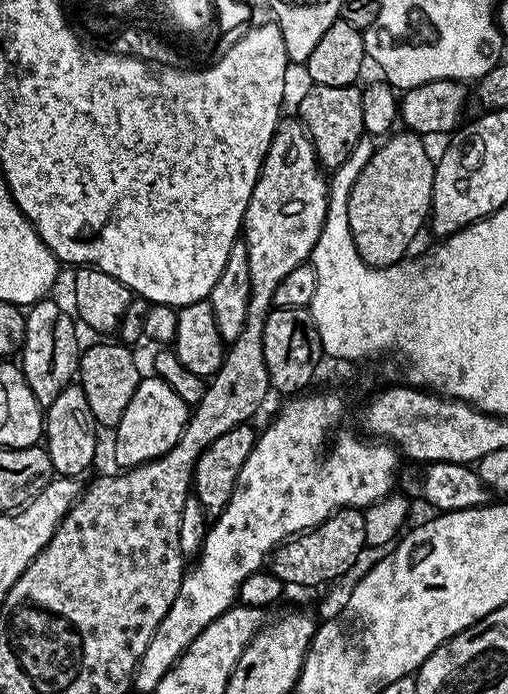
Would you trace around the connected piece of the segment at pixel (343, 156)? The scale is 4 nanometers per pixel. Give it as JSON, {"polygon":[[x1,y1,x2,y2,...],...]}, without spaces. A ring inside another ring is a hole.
{"polygon":[[312,84,309,89,309,92,300,100,298,119,308,129,308,137,312,139,321,169,340,168,347,162,348,156,355,154,356,147,360,144,360,136,365,135,362,126,362,91,356,86,347,88,346,86,322,86,321,84]]}

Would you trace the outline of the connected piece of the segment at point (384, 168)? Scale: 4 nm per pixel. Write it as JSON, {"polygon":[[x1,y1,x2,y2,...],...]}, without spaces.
{"polygon":[[397,131,381,143,384,145,365,162,364,169,355,173,356,181,348,199,350,234,354,238,354,246,362,262,366,262,372,268,385,268,391,264,399,264,409,255,408,247,415,242,420,227,423,224,425,227,429,223,436,166,434,156,428,153,428,148,423,143,427,144,415,132]]}

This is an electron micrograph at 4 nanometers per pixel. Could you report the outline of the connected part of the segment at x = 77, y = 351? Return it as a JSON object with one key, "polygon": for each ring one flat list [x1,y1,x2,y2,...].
{"polygon":[[52,298,37,300,27,309,24,317,24,343,22,345,22,371,34,398,41,406,47,406,73,383,80,366,82,343,76,337,77,321,73,313,68,312]]}

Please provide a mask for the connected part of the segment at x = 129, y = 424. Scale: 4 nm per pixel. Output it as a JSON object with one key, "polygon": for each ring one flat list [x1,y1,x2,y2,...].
{"polygon":[[145,375,138,390,134,390,134,398,130,398,130,406,126,406,126,414,122,414,122,422,114,429,116,441,112,444,112,456,116,459,115,467,120,470,137,468,169,452,182,438,189,415,190,405,182,402,162,377]]}

